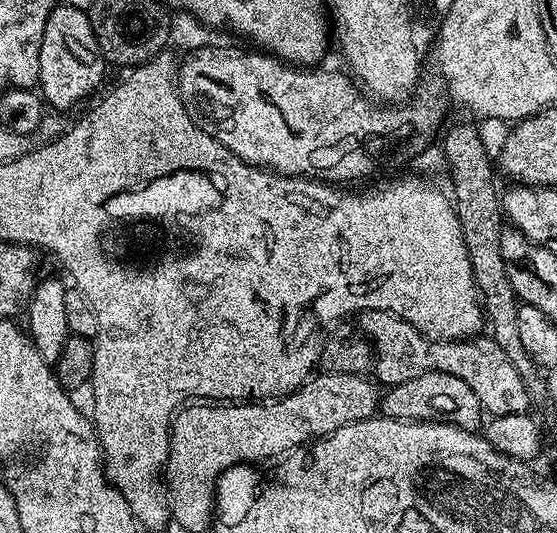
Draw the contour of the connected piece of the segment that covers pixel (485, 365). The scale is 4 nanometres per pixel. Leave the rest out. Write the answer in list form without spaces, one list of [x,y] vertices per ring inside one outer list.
[[[389,310],[360,311],[360,333],[372,343],[374,355],[385,361],[385,370],[377,374],[376,381],[382,387],[398,386],[407,380],[415,380],[427,372],[447,372],[451,376],[459,376],[475,396],[479,396],[482,407],[490,415],[509,413],[526,413],[530,409],[529,392],[515,364],[507,360],[507,352],[495,344],[492,336],[474,336],[460,340],[442,340],[429,338],[399,315]]]

